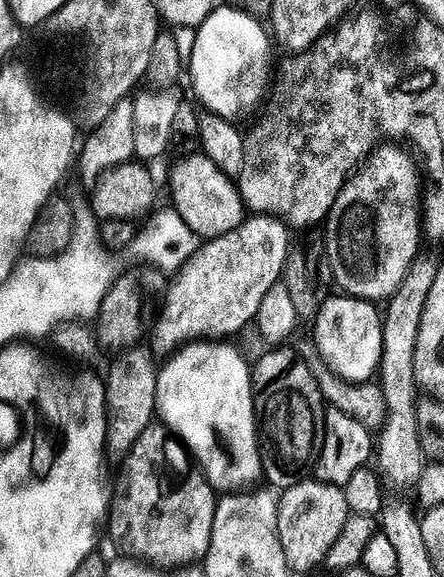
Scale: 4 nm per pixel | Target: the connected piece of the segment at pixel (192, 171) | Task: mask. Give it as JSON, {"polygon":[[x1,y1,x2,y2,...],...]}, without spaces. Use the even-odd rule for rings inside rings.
{"polygon":[[204,154,189,156,173,168,172,207,194,237,212,238,231,234,247,219,245,202,234,181]]}

